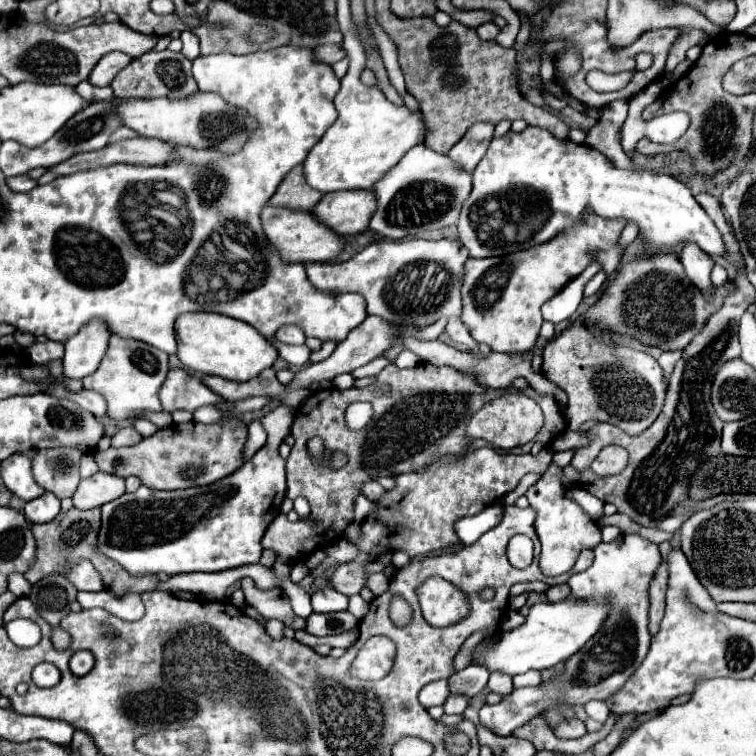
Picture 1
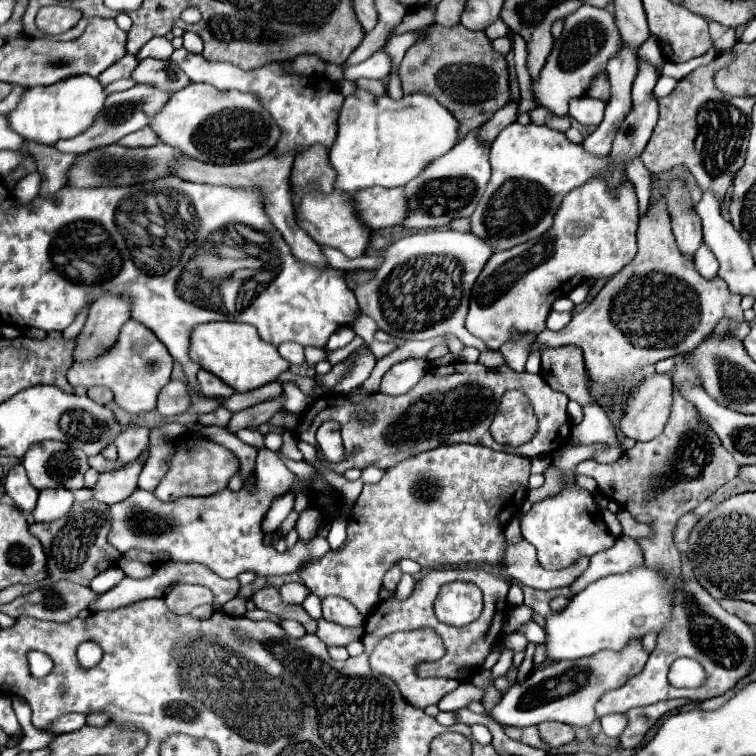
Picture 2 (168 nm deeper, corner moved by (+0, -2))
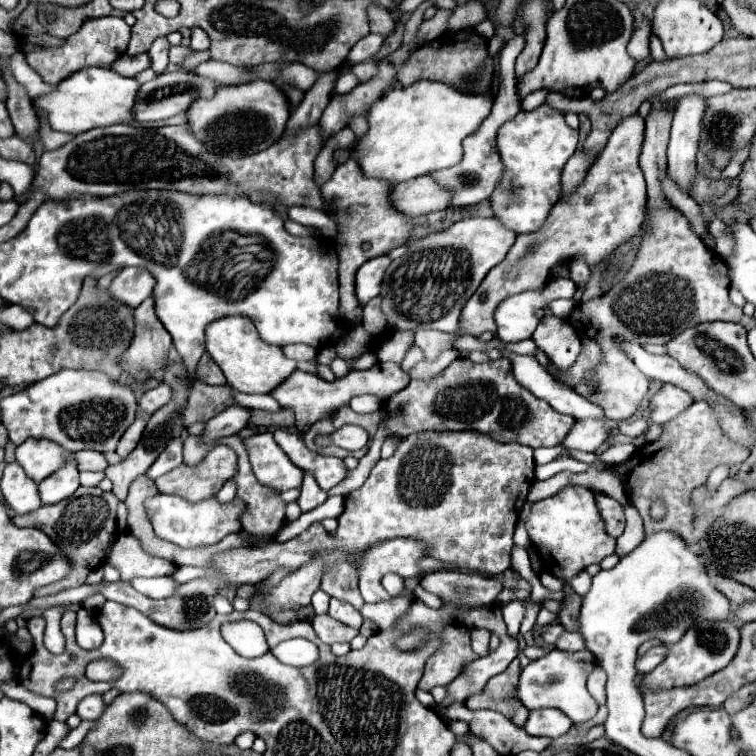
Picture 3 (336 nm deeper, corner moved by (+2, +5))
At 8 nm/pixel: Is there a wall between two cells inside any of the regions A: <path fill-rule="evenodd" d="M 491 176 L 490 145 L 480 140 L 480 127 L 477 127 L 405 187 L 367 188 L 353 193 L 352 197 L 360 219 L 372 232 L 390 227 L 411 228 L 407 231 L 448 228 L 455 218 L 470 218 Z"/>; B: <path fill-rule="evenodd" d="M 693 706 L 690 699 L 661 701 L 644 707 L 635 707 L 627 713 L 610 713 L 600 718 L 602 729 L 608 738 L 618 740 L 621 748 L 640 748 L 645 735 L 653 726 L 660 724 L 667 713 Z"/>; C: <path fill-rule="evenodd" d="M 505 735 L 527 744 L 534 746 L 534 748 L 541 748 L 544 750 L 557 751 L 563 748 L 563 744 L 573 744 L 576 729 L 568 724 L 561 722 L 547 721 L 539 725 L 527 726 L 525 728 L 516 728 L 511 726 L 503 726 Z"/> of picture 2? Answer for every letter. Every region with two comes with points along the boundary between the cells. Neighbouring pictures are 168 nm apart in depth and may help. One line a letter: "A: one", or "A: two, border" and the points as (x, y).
A: two, border (404, 187), (409, 210), (403, 226)
B: two, border (626, 713), (628, 724), (620, 735), (619, 741)
C: two, border (537, 725), (539, 738), (549, 749)

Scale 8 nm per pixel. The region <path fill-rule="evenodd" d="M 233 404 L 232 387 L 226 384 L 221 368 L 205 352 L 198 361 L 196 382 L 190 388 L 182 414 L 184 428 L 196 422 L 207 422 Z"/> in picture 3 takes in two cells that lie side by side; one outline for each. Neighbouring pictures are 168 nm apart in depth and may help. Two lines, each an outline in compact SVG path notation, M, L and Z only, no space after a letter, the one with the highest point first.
M205 352L204 355L201 356L201 360L198 361L196 380L205 383L205 385L212 386L226 384L224 373L221 372L221 368L215 364L215 361L213 361L207 352Z
M196 380L190 388L188 403L184 408L184 414L182 414L184 428L190 427L196 422L207 422L233 404L230 385L205 385L205 383Z

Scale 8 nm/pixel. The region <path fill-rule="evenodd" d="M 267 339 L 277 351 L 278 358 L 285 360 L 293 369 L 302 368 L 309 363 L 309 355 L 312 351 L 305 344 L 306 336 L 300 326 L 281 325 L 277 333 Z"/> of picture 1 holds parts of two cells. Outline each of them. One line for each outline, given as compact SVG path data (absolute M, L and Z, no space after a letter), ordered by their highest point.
M285 324L278 328L274 336L281 342L292 345L301 345L306 341L305 333L300 326L295 324Z
M274 335L267 338L269 343L277 351L278 358L289 363L293 369L302 368L309 363L311 350L306 344L292 345L279 341Z

